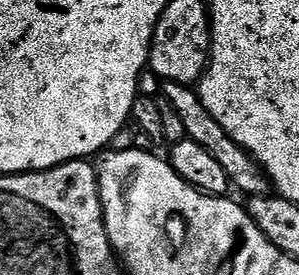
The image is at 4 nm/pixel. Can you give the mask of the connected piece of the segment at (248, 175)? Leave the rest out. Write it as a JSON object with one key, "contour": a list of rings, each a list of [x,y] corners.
{"contour":[[[164,81],[161,88],[163,88],[161,89],[161,96],[169,99],[169,103],[173,103],[173,111],[177,111],[177,115],[181,115],[181,123],[185,123],[185,131],[188,138],[201,143],[201,147],[205,147],[205,151],[209,151],[209,155],[213,155],[213,159],[217,159],[217,164],[225,170],[228,182],[234,188],[236,185],[241,192],[247,193],[246,196],[248,198],[266,197],[272,192],[271,178],[268,177],[265,170],[260,167],[258,161],[251,154],[245,152],[227,134],[225,127],[221,127],[221,123],[217,123],[217,119],[213,119],[213,115],[209,115],[205,103],[192,86],[178,85],[172,81]]]}

